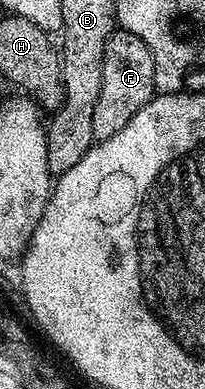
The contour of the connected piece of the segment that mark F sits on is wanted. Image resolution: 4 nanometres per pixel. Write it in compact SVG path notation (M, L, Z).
M116 29L104 52L101 90L93 110L93 138L102 140L121 132L121 128L125 128L125 124L129 124L129 120L133 120L133 116L137 116L137 112L145 108L145 104L156 94L153 52L149 52L141 36L133 36L133 32L128 30Z

